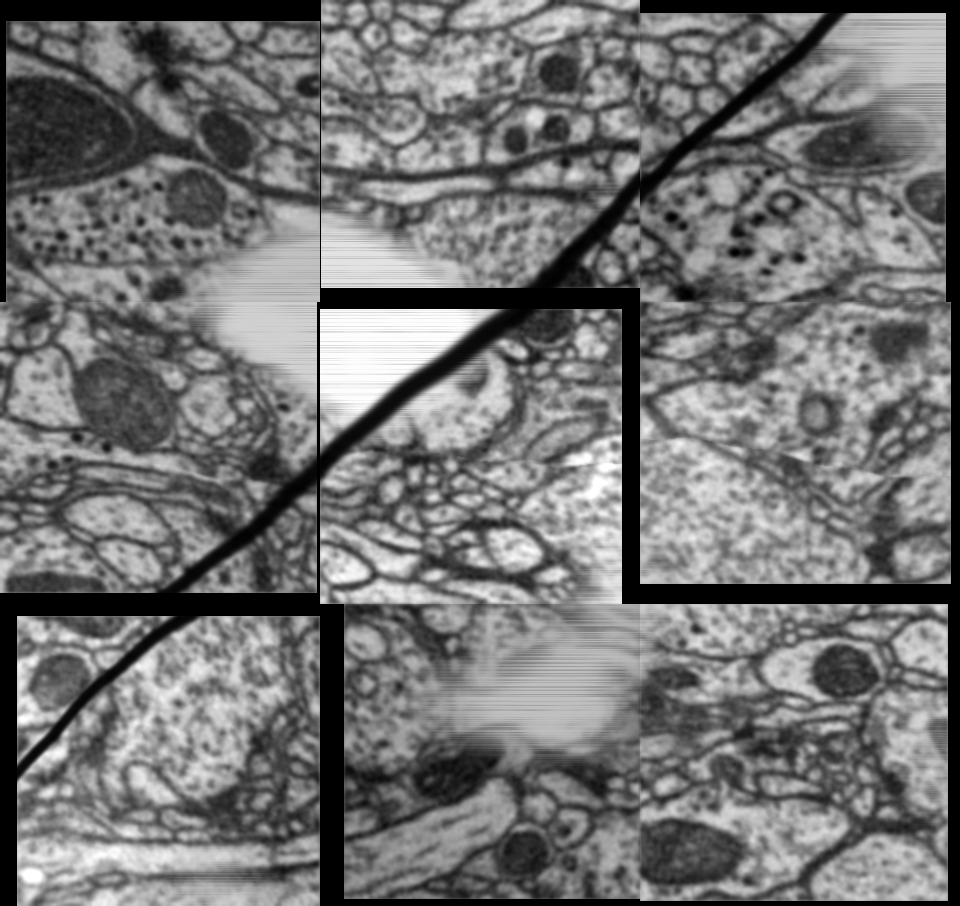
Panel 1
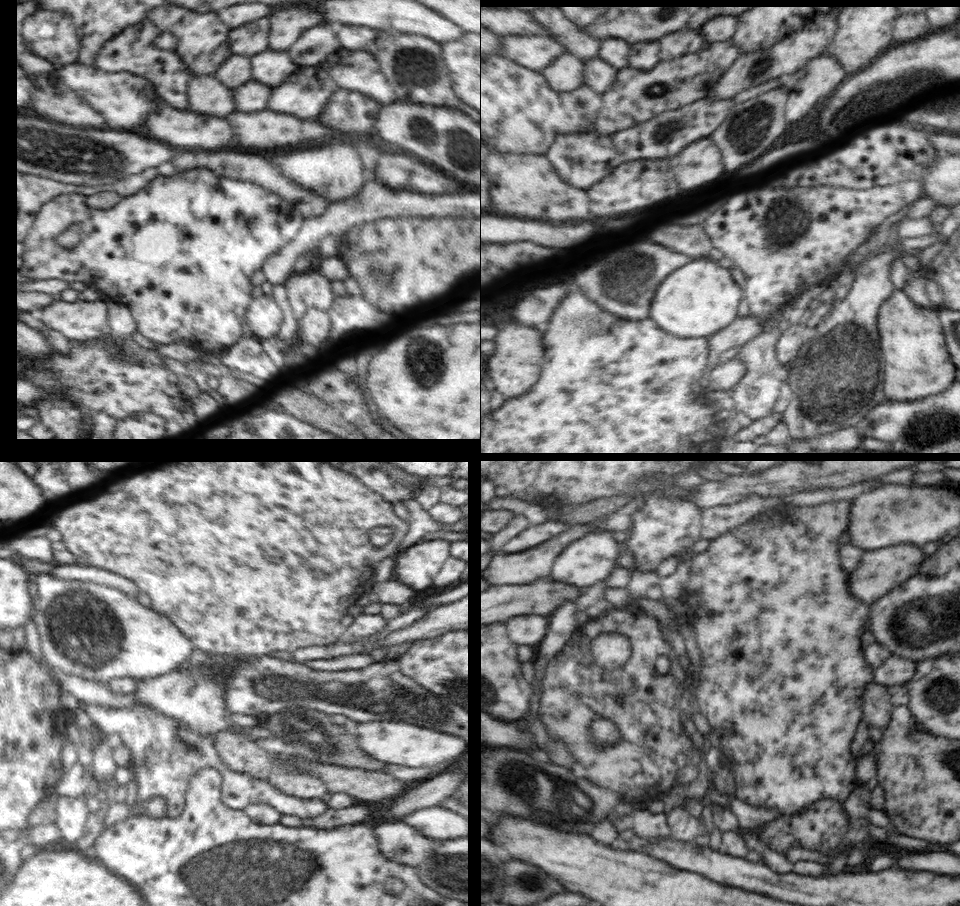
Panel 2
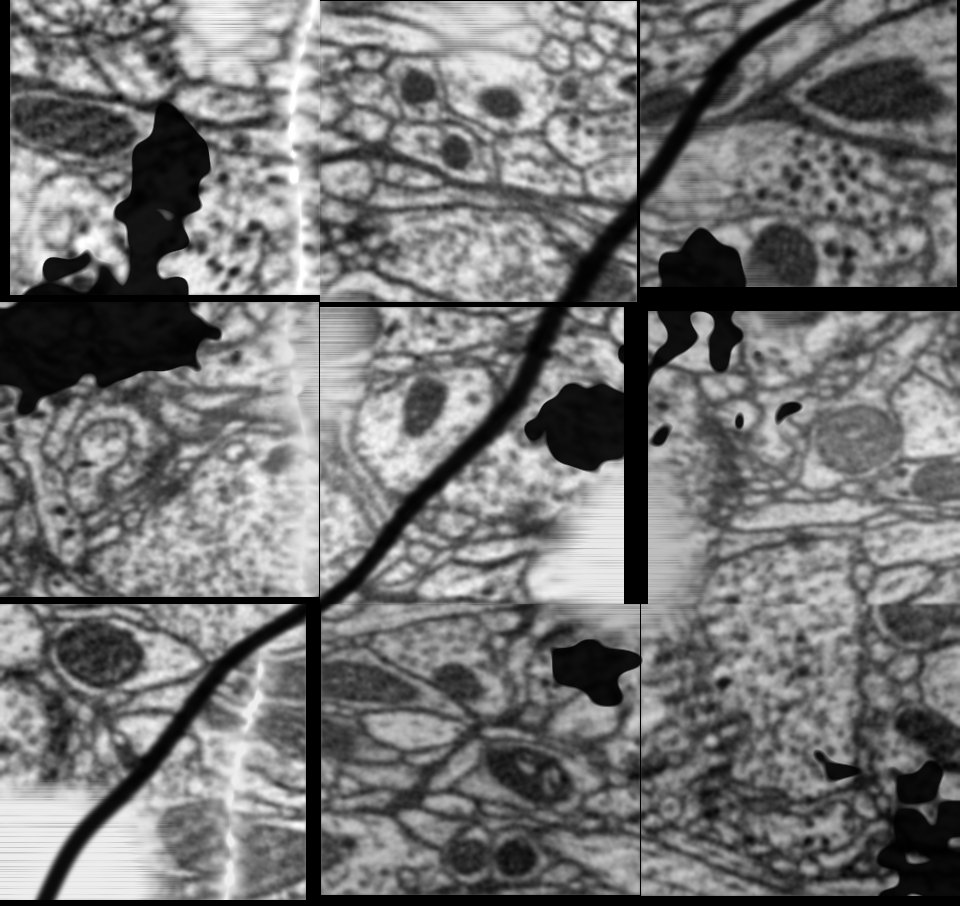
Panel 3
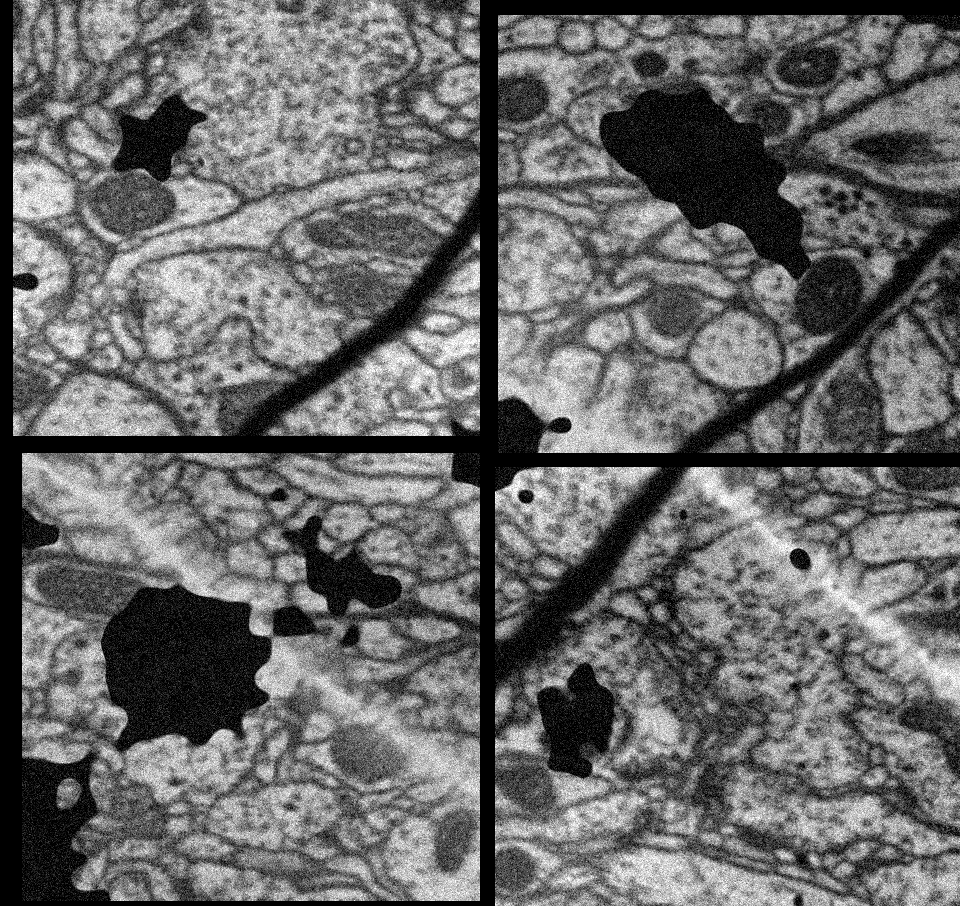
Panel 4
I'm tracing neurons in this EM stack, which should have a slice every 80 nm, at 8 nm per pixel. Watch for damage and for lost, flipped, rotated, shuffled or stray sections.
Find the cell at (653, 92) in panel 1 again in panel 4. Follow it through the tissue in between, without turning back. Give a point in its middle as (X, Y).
(345, 522)

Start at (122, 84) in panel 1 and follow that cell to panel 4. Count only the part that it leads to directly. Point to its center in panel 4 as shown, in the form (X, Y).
(908, 55)

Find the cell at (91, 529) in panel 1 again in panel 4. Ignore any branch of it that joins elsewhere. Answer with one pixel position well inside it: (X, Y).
(936, 535)

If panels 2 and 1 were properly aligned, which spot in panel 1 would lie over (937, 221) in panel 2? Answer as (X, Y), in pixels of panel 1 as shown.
(14, 295)

